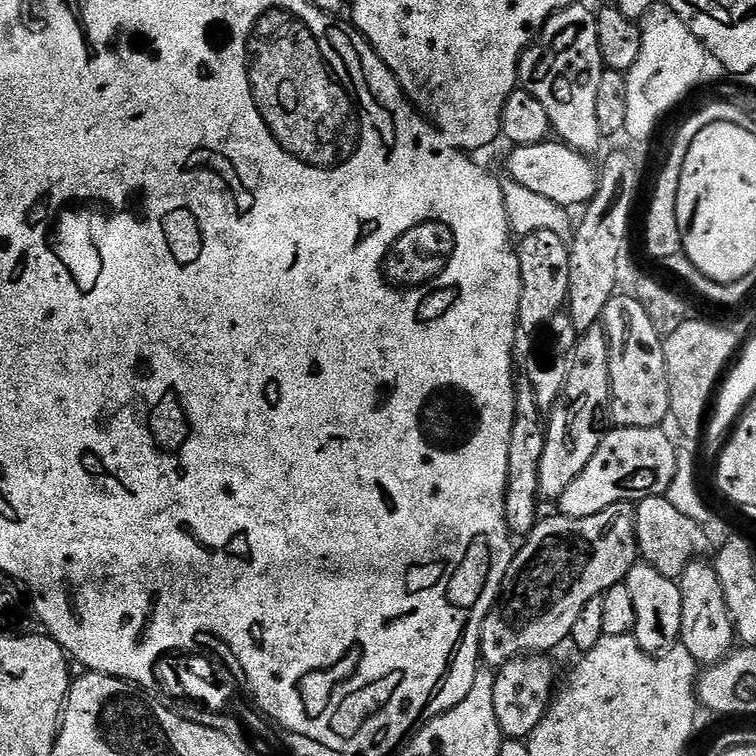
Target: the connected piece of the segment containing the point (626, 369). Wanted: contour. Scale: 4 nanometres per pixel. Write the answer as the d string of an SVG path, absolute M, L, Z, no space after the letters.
M615 294L606 303L602 331L610 350L610 420L617 428L659 428L669 419L670 382L666 374L664 341L654 330L650 314L633 296Z

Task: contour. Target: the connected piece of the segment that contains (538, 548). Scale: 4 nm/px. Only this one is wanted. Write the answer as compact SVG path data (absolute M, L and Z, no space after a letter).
M623 500L614 506L606 506L590 518L570 518L553 514L537 519L534 530L515 549L510 570L506 574L495 606L488 611L488 617L480 628L480 658L487 667L498 670L506 662L517 660L529 654L548 654L551 648L567 641L574 630L578 614L586 602L603 596L610 586L627 581L628 572L638 562L636 546L636 509Z

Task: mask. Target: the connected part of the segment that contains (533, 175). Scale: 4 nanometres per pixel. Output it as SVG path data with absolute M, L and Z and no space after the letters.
M563 142L552 143L513 147L508 156L507 175L512 176L514 182L526 186L526 190L534 190L534 194L542 194L550 198L550 202L566 209L575 209L575 204L587 205L597 190L597 165L592 165L585 153L575 152Z

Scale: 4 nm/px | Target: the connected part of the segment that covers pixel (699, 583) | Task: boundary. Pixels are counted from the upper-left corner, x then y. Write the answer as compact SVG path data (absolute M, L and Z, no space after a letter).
M697 558L687 564L678 577L680 593L682 594L682 630L679 643L696 659L697 665L711 666L719 660L725 660L737 643L736 631L730 618L730 610L726 606L726 594L722 594L722 582L718 582L718 574L711 563L703 564L703 559Z

